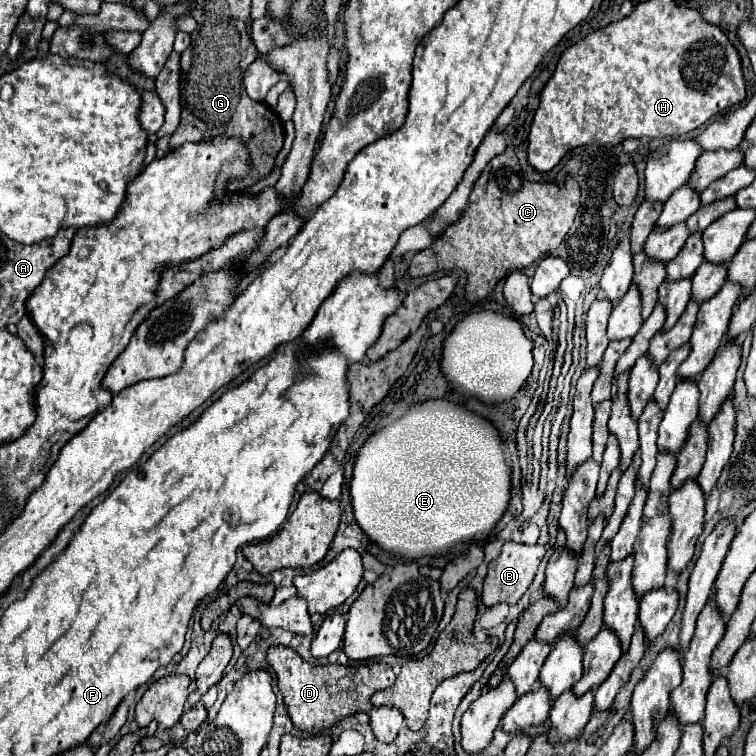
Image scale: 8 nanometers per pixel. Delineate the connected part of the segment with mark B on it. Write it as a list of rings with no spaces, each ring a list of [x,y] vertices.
[[[504,542],[500,556],[488,564],[488,574],[484,578],[484,590],[482,590],[484,606],[494,606],[500,602],[516,604],[522,598],[522,594],[530,588],[530,584],[536,576],[536,570],[544,558],[544,552],[546,550],[540,544],[526,546],[526,544],[518,544],[518,542]]]

